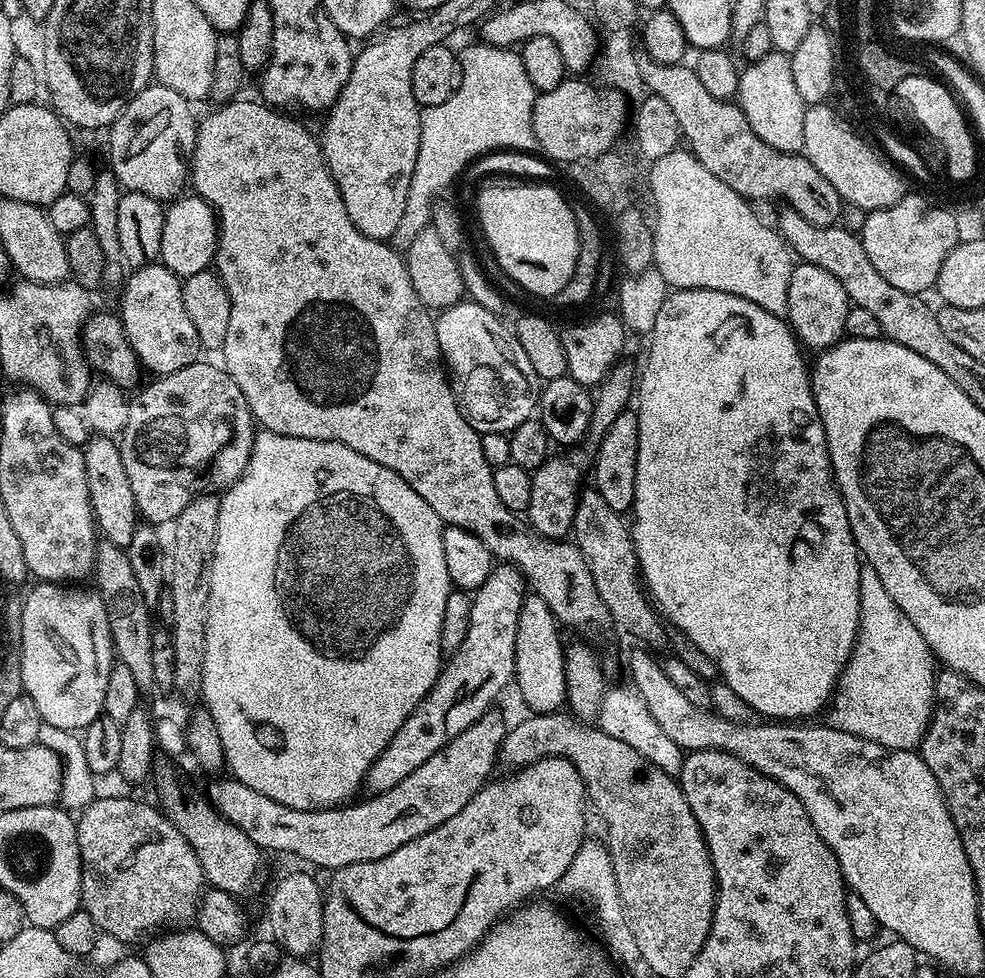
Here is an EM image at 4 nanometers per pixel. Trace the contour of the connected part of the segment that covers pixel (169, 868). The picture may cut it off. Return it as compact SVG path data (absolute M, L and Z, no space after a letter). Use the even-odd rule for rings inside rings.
M103 796L93 800L92 805L83 809L76 820L76 837L80 851L80 902L83 911L88 912L90 918L94 918L94 922L105 937L113 936L114 939L121 940L124 944L138 939L143 932L148 932L151 928L183 930L189 927L195 921L197 912L200 911L200 902L206 891L204 871L194 854L194 850L188 845L186 838L182 838L182 834L178 834L176 827L168 821L167 816L159 807L153 806L151 808L150 805L143 804L140 800L127 800L124 796Z

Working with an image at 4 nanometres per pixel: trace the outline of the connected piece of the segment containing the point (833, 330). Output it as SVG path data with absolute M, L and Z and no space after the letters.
M803 262L797 263L790 274L789 300L786 319L796 339L805 349L823 350L833 348L845 339L846 314L850 301L842 282L830 274L830 270L822 270L822 266L814 266Z

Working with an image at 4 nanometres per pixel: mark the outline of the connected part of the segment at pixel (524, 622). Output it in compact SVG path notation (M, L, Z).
M534 594L525 595L522 610L518 614L518 638L516 639L516 674L514 688L520 691L529 713L554 712L565 707L566 664L565 641L560 641L561 625L556 615Z

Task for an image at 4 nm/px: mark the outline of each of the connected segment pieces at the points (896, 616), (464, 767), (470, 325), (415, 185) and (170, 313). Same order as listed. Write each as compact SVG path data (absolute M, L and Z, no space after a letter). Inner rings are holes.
M864 566L858 578L860 591L860 625L856 641L852 647L850 658L840 671L836 691L827 709L827 723L833 728L849 732L855 736L866 738L870 742L878 742L894 750L919 749L924 739L928 724L932 721L932 702L936 699L936 672L932 651L926 646L926 638L918 634L918 626L898 610L898 602L886 594L886 586L882 586L882 578L874 569Z
M490 710L474 726L462 730L458 738L451 740L434 758L426 758L414 774L402 778L398 786L394 786L385 792L378 792L369 795L369 800L364 800L361 804L348 802L343 806L335 808L315 808L307 812L298 810L294 806L282 806L282 802L274 802L274 798L266 798L266 794L258 794L258 790L250 790L241 780L227 778L228 780L216 780L206 791L206 799L212 803L213 808L225 816L250 842L254 842L265 853L268 852L289 852L292 856L297 856L300 860L305 860L313 869L328 868L335 870L354 866L358 862L370 862L378 858L386 858L386 854L394 854L398 846L406 846L406 842L414 842L422 834L442 826L454 814L474 798L474 794L479 788L484 787L493 775L492 767L497 767L500 747L504 741L506 723L496 710Z
M463 300L452 307L443 309L436 317L436 333L438 334L439 348L441 352L441 359L444 361L445 369L449 375L449 384L452 386L452 392L456 396L456 400L460 404L460 408L464 412L464 416L472 424L477 432L483 434L485 432L503 432L505 434L511 432L513 429L521 425L522 422L531 419L537 411L539 405L539 389L540 381L534 374L533 366L527 360L527 355L523 352L522 346L519 345L515 333L508 327L504 328L505 323L499 319L492 312L488 312L486 308L478 305L471 300Z
M483 42L475 43L464 53L459 53L460 79L456 91L450 98L446 98L446 102L421 111L418 162L414 162L414 178L410 178L410 194L406 194L406 210L402 213L402 219L398 221L398 230L394 230L390 241L392 247L397 250L407 250L410 242L414 242L414 238L418 238L418 234L422 234L422 230L429 227L434 201L437 199L435 196L447 184L454 183L456 175L471 160L476 160L495 148L531 153L537 147L532 115L538 93L526 74L526 66L522 66L519 51Z
M159 262L144 264L135 269L122 285L124 297L120 300L118 315L124 327L124 337L130 342L134 354L145 369L152 371L153 377L174 374L174 370L182 370L182 366L190 366L201 359L202 349L198 342L198 330L194 330L194 322L190 322L190 314L186 314L186 306L182 306L182 280L175 276L168 267Z

